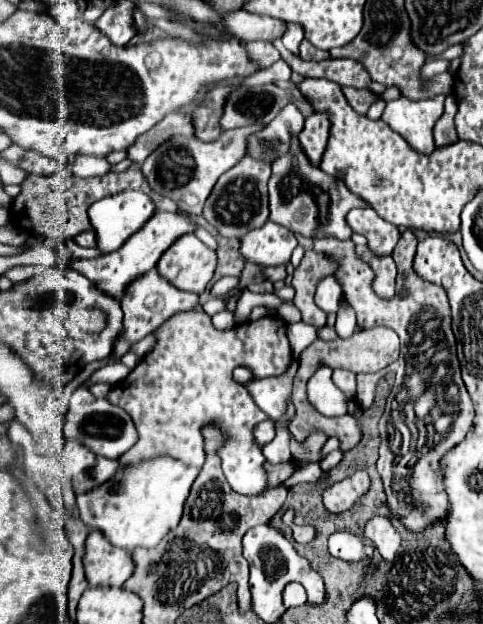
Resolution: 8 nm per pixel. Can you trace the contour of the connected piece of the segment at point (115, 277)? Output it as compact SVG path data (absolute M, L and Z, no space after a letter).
M156 211L154 217L150 219L150 223L146 223L142 227L142 231L134 233L134 237L130 237L118 251L102 255L98 259L76 259L76 261L72 261L72 269L86 275L97 289L102 289L104 293L120 299L124 295L122 291L126 289L126 283L134 281L136 277L144 275L150 269L154 269L158 259L174 243L174 239L180 239L182 235L188 235L194 231L196 231L196 225L188 215Z

